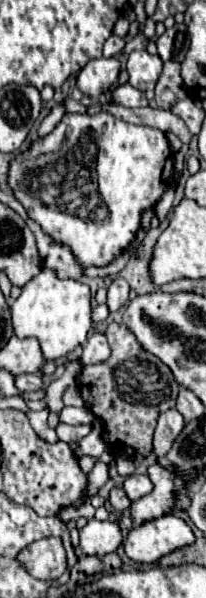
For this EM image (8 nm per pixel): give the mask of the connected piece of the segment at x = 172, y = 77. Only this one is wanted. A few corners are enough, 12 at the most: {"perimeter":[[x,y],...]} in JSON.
{"perimeter":[[179,63],[163,65],[155,87],[155,101],[169,109],[187,97]]}

